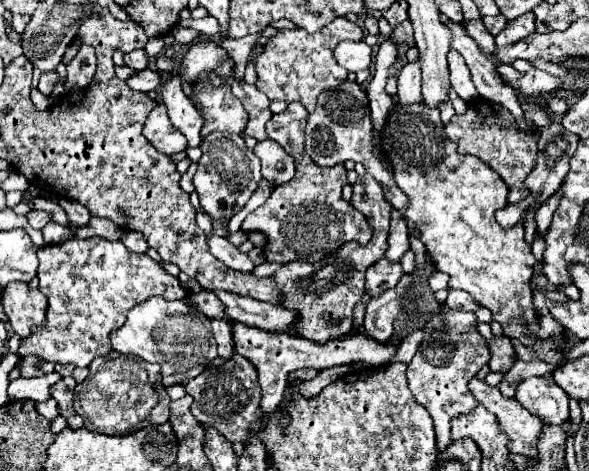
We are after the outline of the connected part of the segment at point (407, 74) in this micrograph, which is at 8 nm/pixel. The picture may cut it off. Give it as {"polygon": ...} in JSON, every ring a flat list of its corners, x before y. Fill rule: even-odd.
{"polygon":[[419,58,415,62,407,62,399,72,399,92,397,102,421,102,421,68]]}

